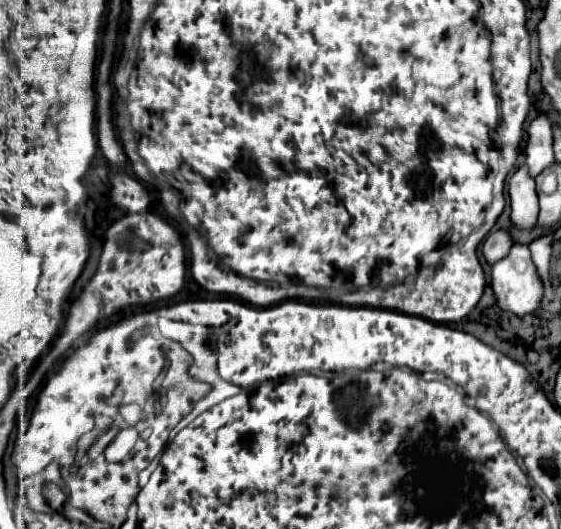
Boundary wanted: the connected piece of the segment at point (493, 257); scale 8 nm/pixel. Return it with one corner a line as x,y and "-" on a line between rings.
500,229
494,235
488,235
484,239
482,253
484,253
484,257
486,257
488,263
496,263
496,261
500,261
502,257
508,255
508,251
510,251
512,245
514,245
512,233
508,229

